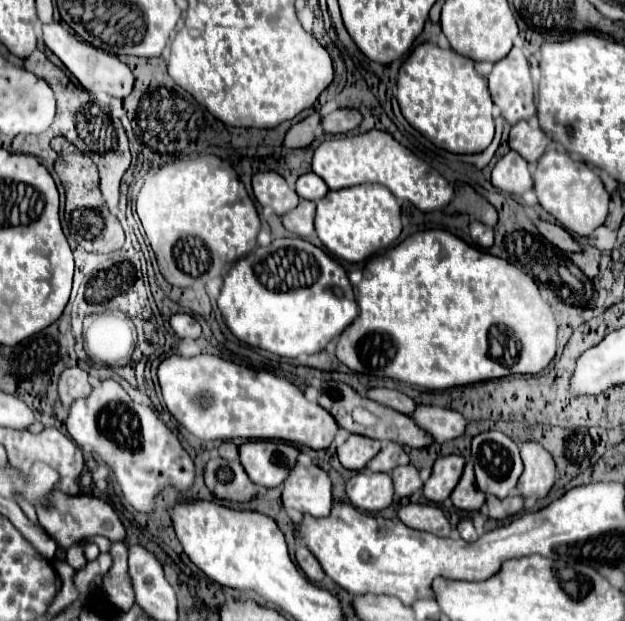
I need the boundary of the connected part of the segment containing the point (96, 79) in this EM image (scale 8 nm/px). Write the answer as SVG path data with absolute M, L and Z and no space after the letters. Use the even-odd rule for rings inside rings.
M59 23L43 25L43 41L63 61L63 65L77 77L77 81L83 85L85 91L89 91L89 93L105 91L111 97L119 97L119 99L127 97L133 91L135 77L133 77L131 69L123 61L119 61L111 53L105 53L103 49L97 49L97 47L81 41L79 37L75 37L67 29L63 29Z

